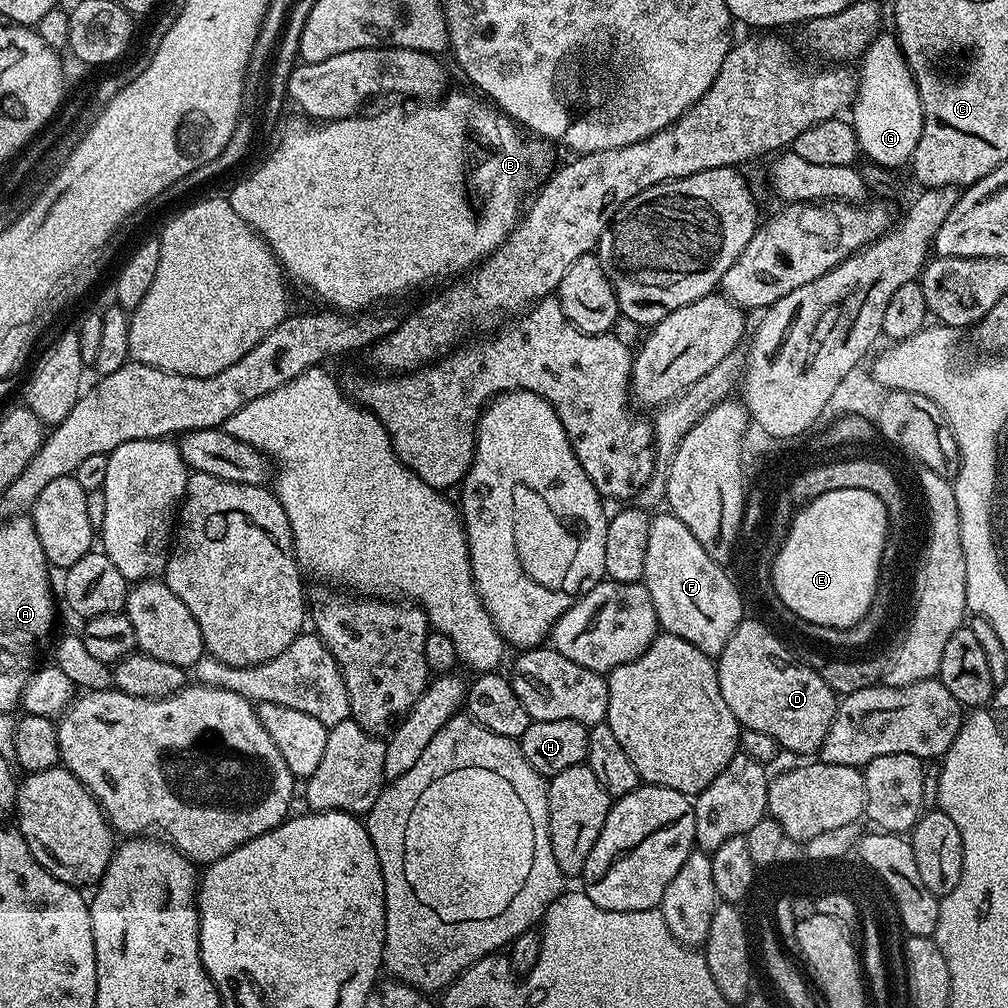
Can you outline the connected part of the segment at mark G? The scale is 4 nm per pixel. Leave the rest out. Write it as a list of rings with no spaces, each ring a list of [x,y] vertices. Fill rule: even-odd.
[[[892,34],[877,36],[872,45],[865,50],[864,55],[859,57],[859,64],[860,72],[858,68],[856,98],[852,101],[850,109],[850,123],[852,129],[856,131],[860,151],[871,163],[880,164],[886,169],[897,170],[896,168],[902,167],[903,164],[905,167],[912,159],[924,129],[922,98],[918,94],[916,80],[912,77],[912,66],[906,62],[896,37]]]

